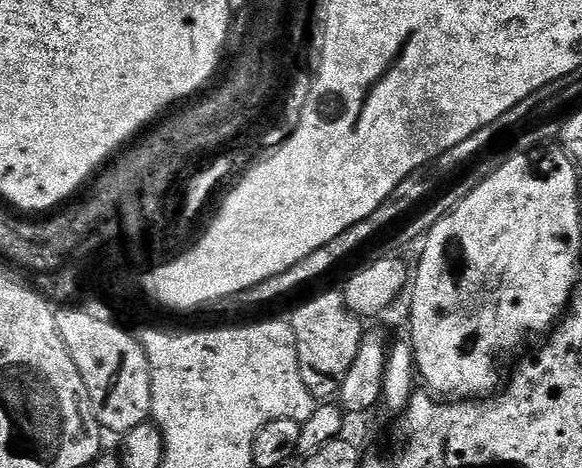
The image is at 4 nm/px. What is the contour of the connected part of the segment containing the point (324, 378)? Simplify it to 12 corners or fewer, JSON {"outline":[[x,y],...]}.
{"outline":[[339,291],[290,323],[306,390],[335,397],[366,331]]}

